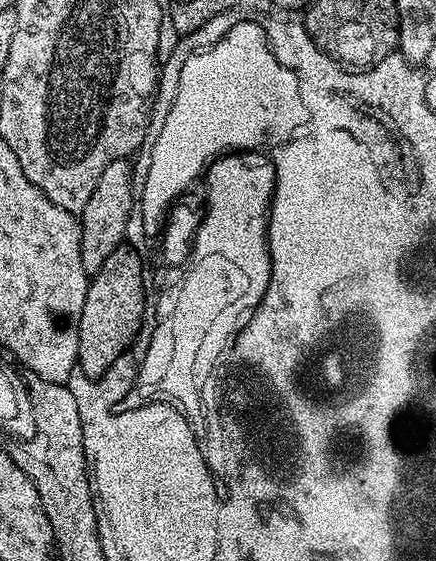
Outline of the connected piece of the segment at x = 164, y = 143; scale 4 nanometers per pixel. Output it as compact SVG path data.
M239 19L232 31L224 35L224 39L191 52L181 62L168 108L170 110L162 121L162 130L150 149L146 178L140 181L142 229L154 238L161 234L172 204L191 188L189 185L197 177L199 180L205 174L214 158L223 156L227 151L258 151L266 147L262 145L281 146L291 140L301 130L298 128L308 121L308 110L302 99L297 75L278 62L265 31L254 19Z

